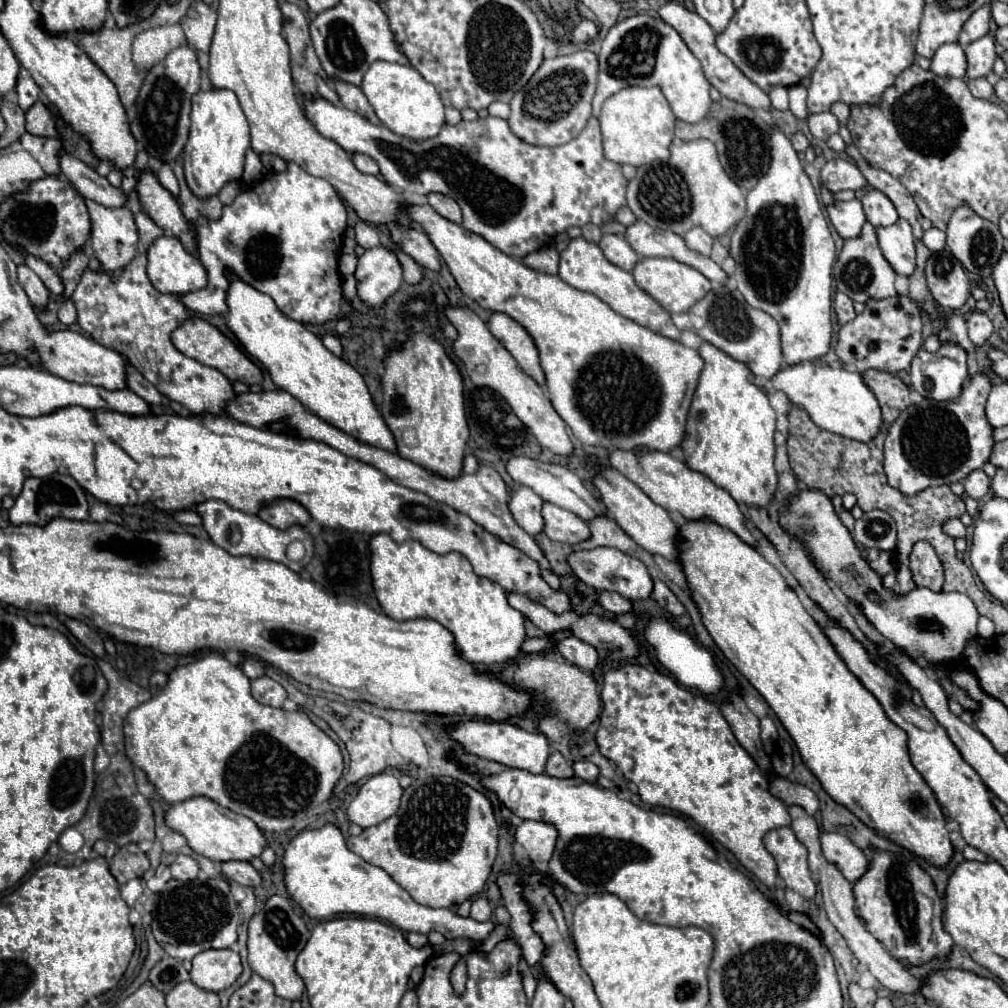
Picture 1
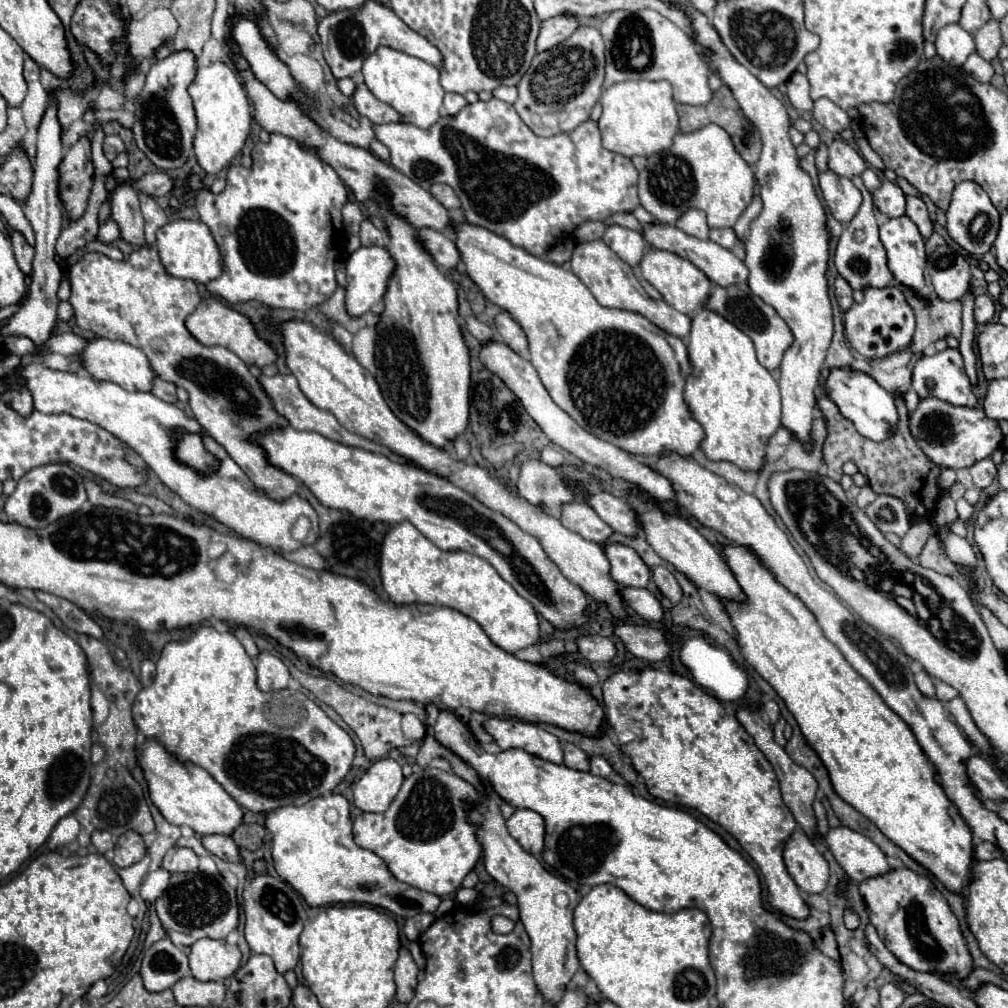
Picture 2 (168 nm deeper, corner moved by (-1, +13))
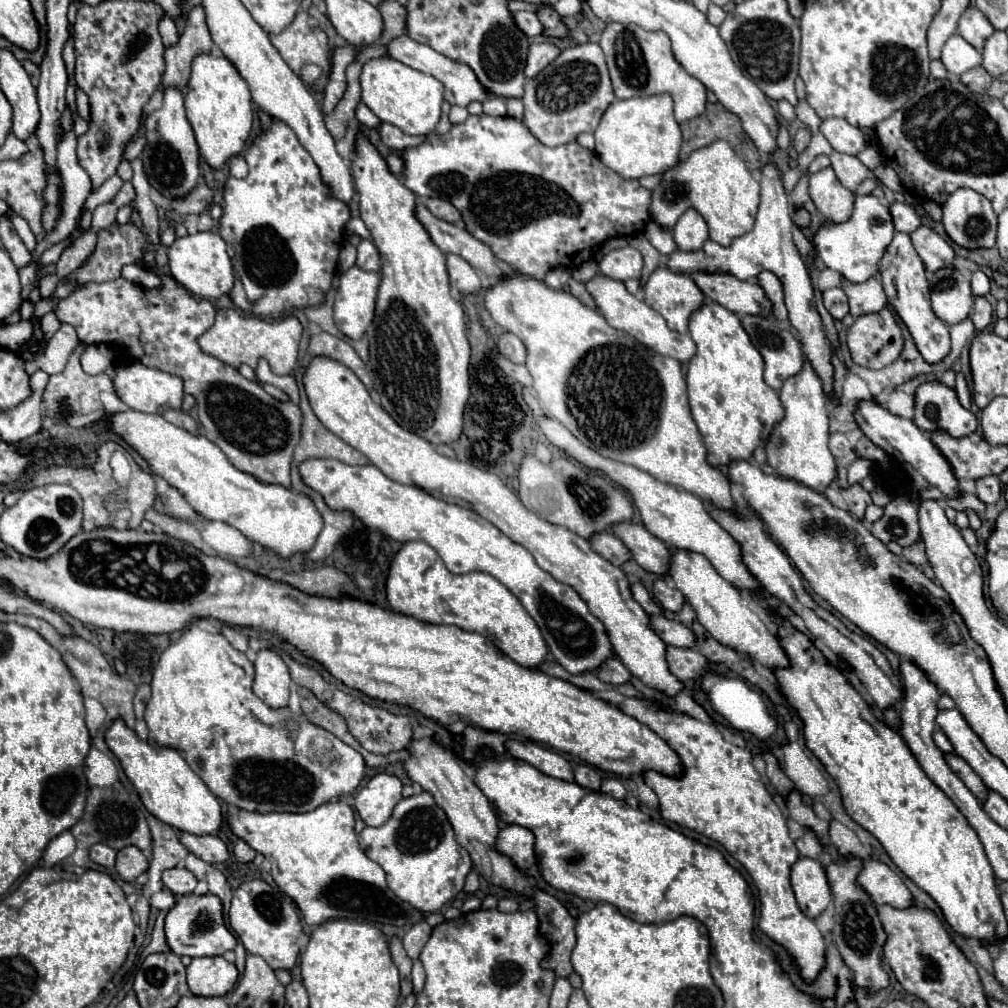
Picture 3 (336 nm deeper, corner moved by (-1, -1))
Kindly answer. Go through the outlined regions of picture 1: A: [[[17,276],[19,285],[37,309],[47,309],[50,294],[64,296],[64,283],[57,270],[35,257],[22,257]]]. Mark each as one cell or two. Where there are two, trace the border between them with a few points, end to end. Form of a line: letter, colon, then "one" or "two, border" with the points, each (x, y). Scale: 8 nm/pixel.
A: two, border (21, 262), (25, 263), (34, 272), (50, 293)

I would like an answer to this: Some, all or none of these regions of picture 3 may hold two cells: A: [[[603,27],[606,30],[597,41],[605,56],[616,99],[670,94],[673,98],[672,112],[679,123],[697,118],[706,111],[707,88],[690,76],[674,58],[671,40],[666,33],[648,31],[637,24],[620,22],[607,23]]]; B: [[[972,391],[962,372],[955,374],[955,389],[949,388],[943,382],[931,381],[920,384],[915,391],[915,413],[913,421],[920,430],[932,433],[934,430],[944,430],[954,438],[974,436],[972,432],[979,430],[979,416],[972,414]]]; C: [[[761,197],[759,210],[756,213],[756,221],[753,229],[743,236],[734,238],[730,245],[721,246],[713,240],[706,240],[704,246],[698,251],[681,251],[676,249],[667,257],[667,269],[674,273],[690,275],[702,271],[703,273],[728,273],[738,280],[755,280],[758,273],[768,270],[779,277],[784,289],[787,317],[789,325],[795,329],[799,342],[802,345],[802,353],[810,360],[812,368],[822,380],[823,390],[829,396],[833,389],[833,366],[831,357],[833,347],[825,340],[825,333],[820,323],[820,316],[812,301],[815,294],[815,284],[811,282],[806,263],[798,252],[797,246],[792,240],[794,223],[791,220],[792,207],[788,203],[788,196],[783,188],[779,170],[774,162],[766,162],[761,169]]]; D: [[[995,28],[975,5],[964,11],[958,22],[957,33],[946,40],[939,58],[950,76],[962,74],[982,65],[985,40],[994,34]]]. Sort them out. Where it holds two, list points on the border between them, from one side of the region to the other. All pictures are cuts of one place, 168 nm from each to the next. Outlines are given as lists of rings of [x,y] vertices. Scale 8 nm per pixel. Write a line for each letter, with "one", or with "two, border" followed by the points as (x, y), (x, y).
A: one
B: two, border (955, 388), (959, 401), (966, 408), (971, 409)
C: one
D: two, border (957, 33), (969, 42), (980, 53)

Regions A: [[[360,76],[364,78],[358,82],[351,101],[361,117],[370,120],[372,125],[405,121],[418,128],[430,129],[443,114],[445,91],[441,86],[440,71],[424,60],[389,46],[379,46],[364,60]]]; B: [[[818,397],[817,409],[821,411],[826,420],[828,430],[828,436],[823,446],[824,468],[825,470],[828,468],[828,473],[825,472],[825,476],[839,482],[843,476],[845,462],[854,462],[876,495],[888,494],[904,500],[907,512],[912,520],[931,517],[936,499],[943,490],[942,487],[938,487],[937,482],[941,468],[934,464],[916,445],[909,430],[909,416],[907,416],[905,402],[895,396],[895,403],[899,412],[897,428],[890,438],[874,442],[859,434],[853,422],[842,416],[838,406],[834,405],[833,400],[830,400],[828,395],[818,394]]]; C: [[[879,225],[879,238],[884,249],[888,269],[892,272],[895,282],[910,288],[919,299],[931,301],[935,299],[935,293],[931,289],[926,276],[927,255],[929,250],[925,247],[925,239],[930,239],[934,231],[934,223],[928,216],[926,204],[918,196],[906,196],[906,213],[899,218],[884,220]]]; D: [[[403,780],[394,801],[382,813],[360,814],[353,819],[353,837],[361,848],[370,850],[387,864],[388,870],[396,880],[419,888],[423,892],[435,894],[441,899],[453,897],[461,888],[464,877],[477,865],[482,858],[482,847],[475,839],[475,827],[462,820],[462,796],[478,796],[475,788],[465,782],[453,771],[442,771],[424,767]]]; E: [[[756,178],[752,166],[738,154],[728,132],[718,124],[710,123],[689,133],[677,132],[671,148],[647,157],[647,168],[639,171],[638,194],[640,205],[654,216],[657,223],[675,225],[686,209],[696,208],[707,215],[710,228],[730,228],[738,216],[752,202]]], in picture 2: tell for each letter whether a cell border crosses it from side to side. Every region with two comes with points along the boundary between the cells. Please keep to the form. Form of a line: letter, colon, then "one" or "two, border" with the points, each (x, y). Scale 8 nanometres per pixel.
A: two, border (361, 80), (381, 101), (391, 105), (401, 115), (403, 120)
B: one
C: two, border (904, 215), (916, 227), (925, 238)
D: one
E: one

